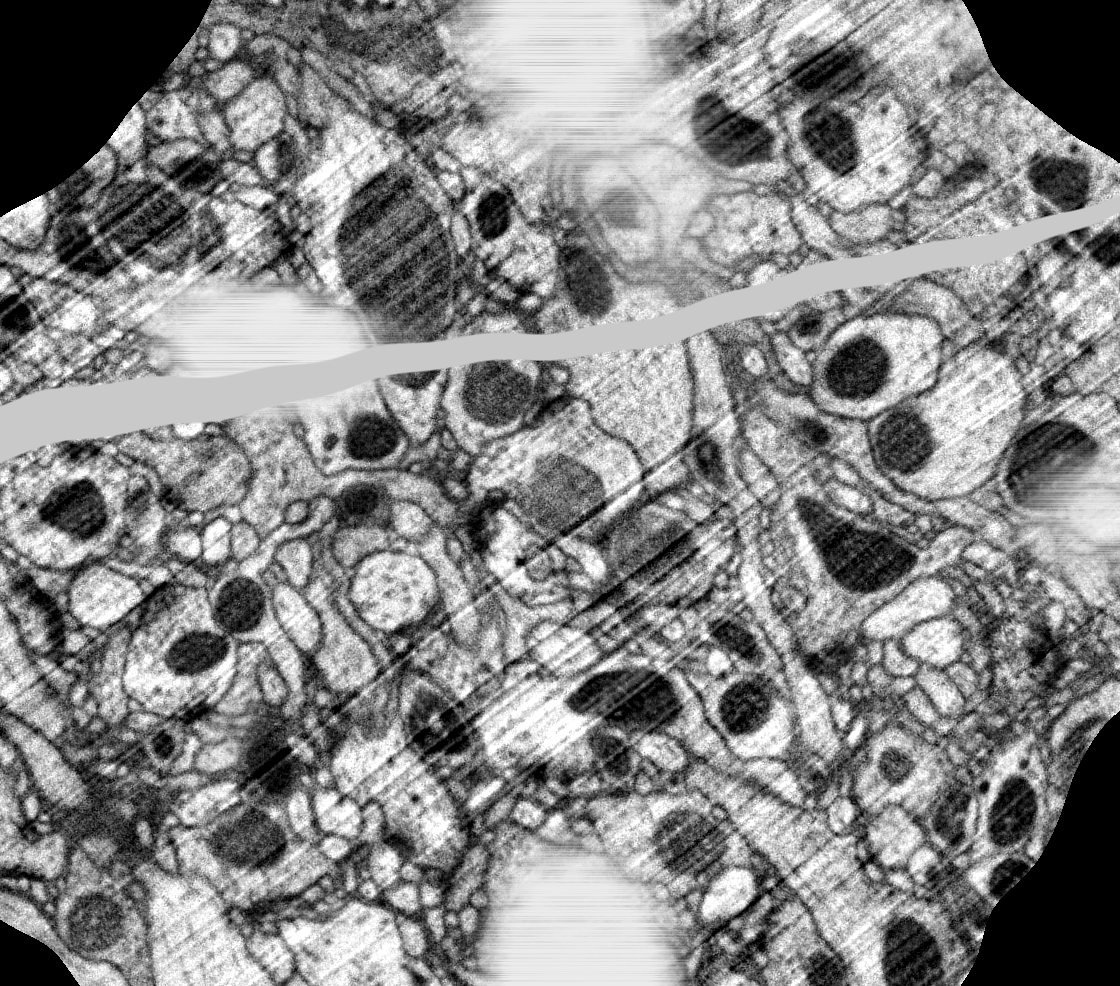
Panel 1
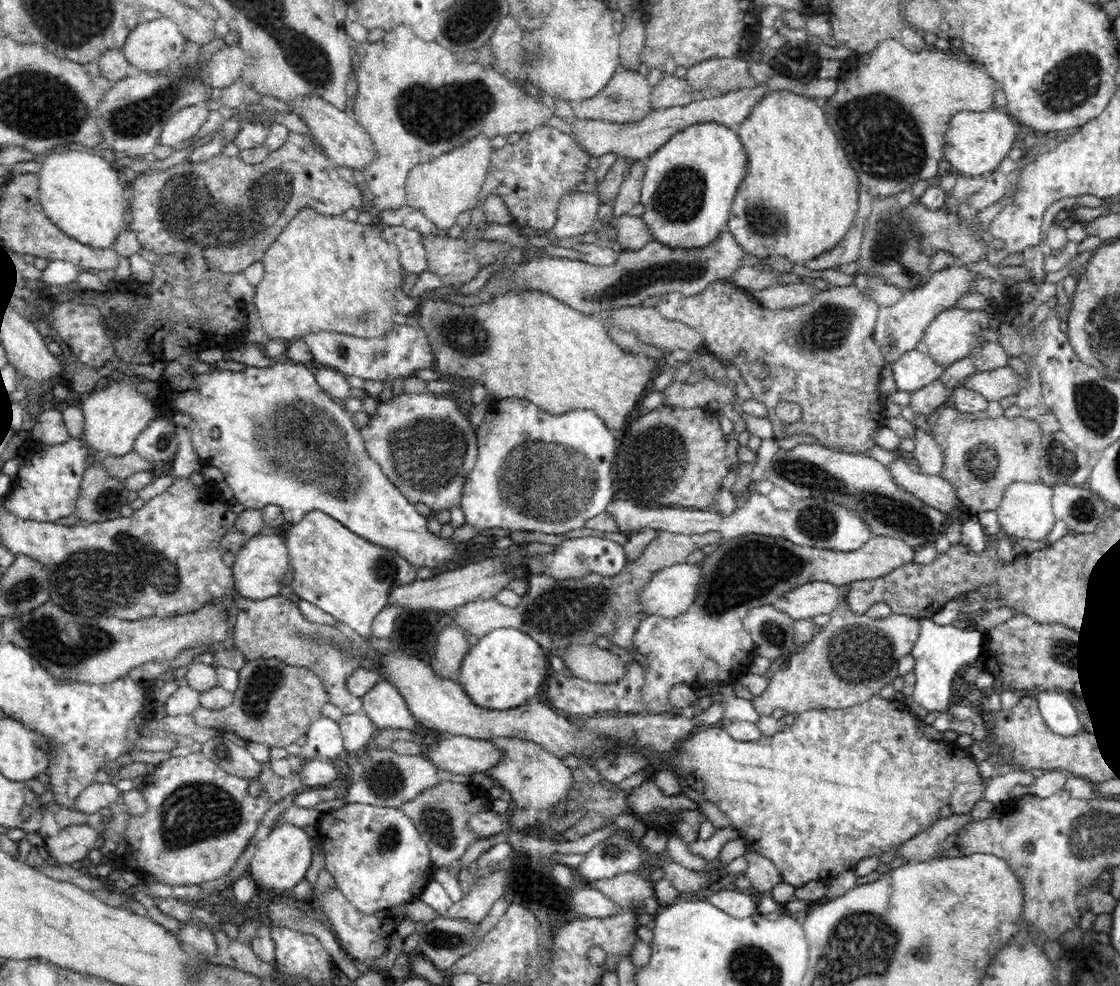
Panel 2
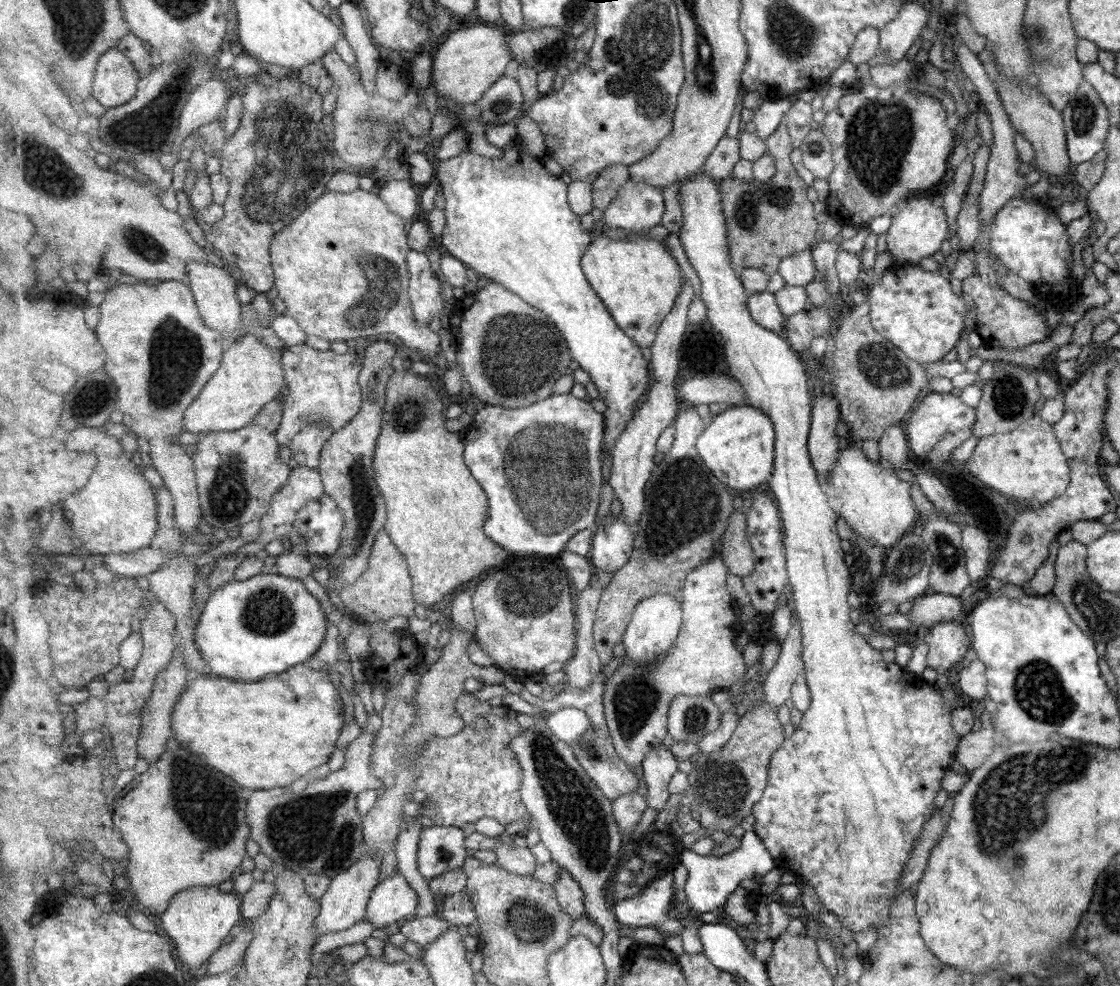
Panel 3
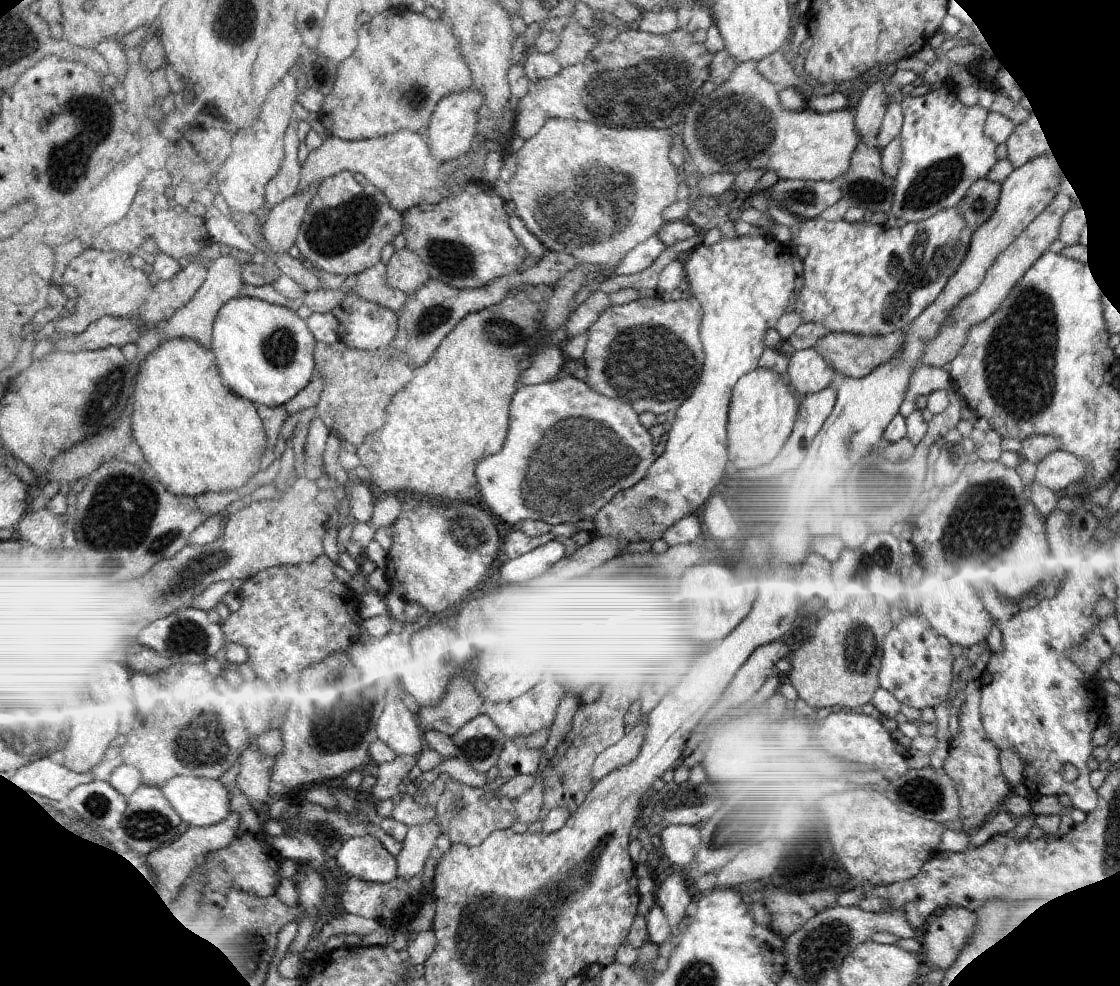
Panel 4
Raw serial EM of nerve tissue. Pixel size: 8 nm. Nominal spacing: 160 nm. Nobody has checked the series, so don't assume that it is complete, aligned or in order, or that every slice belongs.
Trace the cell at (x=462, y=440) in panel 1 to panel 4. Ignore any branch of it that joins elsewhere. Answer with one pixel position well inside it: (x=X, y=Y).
(x=647, y=355)

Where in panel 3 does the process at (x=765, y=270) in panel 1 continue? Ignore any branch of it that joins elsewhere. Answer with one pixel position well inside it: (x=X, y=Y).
(x=305, y=486)

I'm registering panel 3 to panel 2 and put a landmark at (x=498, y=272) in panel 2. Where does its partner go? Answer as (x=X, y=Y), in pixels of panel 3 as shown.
(x=339, y=430)

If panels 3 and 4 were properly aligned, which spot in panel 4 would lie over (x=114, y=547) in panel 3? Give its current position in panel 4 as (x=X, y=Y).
(x=232, y=186)

